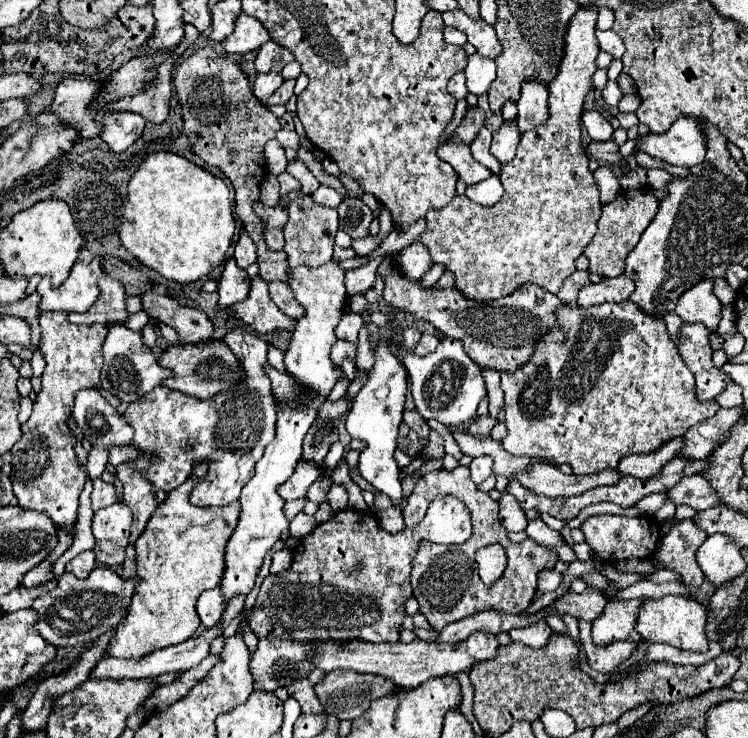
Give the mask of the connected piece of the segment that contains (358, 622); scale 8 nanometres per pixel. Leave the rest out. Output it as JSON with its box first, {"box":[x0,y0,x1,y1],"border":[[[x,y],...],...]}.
{"box":[250,498,472,642],"border":[[[436,498],[424,520],[414,528],[404,528],[402,532],[390,534],[382,530],[374,516],[368,512],[340,510],[328,522],[316,526],[308,536],[304,536],[294,548],[294,560],[290,570],[268,576],[262,582],[254,612],[250,618],[250,628],[258,638],[278,638],[278,640],[368,640],[368,642],[398,642],[398,632],[404,620],[404,602],[412,596],[410,590],[410,568],[416,556],[420,540],[430,540],[438,544],[462,544],[470,538],[472,524],[468,508],[452,498]]]}

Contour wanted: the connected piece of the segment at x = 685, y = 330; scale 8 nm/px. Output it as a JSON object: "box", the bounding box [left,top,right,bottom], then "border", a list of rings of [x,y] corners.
{"box":[678,324,732,402],"border":[[[684,324],[680,328],[680,346],[678,352],[688,364],[690,372],[696,376],[696,398],[700,402],[714,400],[732,378],[712,364],[712,348],[710,348],[712,330],[704,328],[704,324]]]}

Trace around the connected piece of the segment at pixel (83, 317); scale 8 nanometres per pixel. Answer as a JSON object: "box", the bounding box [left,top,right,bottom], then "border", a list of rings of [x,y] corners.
{"box":[68,276,128,324],"border":[[[102,276],[98,282],[100,296],[96,304],[82,314],[68,314],[68,320],[72,324],[112,324],[112,322],[126,322],[128,310],[126,310],[126,292],[120,280],[112,280],[110,276]]]}

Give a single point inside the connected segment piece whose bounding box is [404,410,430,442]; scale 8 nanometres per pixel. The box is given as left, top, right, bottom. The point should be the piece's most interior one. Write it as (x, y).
(413, 419)

